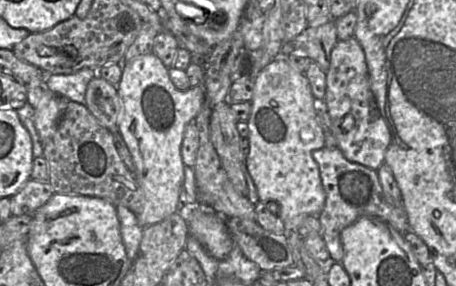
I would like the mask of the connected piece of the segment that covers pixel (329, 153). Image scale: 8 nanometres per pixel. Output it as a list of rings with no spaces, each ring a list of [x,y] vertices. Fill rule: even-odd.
[[[339,148],[317,149],[313,152],[313,158],[319,166],[326,195],[324,208],[318,215],[322,238],[334,261],[341,262],[344,256],[340,239],[342,230],[362,216],[380,218],[401,234],[410,231],[403,205],[394,205],[385,198],[376,170],[348,161]]]

